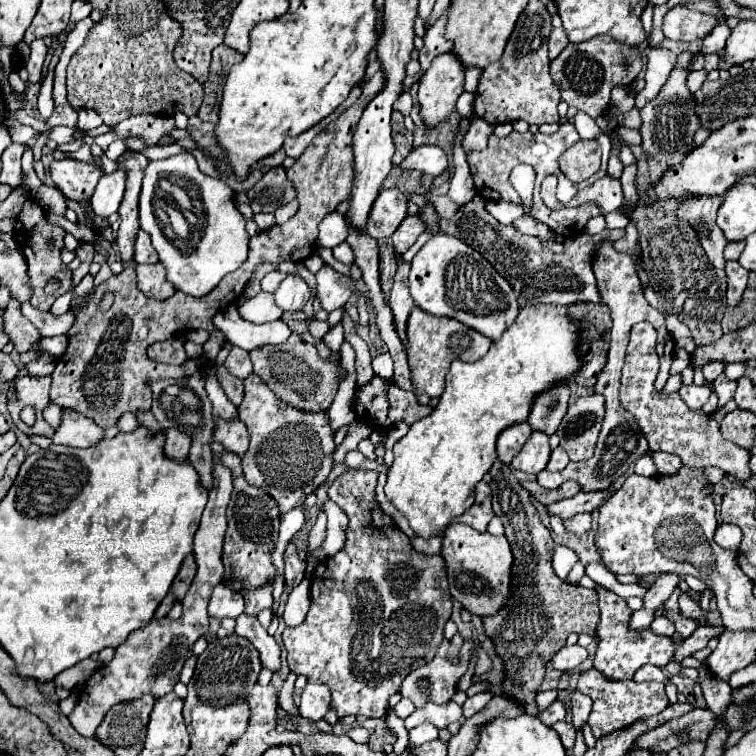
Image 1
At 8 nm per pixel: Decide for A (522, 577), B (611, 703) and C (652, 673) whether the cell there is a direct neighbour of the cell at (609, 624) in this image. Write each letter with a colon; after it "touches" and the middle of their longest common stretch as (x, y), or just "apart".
A: touches (598, 611)
B: touches (609, 677)
C: touches (643, 666)

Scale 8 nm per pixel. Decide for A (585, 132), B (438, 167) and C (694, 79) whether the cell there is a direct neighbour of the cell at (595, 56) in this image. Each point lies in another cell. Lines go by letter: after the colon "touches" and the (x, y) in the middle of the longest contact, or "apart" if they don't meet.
A: touches (586, 114)
B: apart
C: apart

